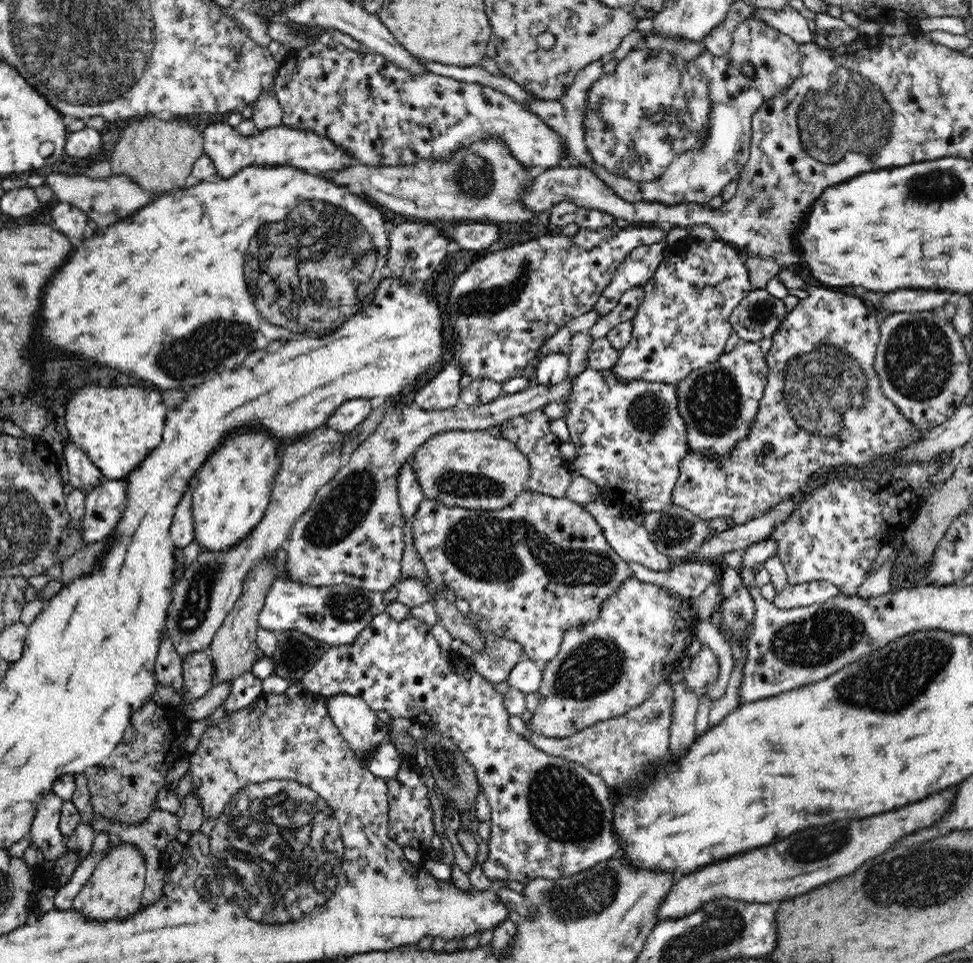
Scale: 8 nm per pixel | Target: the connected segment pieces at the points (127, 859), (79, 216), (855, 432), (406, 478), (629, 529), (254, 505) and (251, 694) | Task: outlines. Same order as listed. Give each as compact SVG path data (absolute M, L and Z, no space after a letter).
M122 842L109 850L94 870L92 877L82 887L72 902L72 909L82 917L98 922L122 920L140 912L141 896L144 890L147 865L142 849L128 842Z
M58 203L52 208L53 225L64 236L72 240L72 244L80 244L82 238L86 238L86 226L88 215L79 208L68 203Z
M809 285L804 289L808 293L808 298L800 300L799 304L787 314L787 318L779 325L779 328L772 334L772 345L766 355L766 363L768 363L768 376L766 376L766 387L763 398L760 401L760 408L758 414L754 416L754 424L750 424L750 434L744 440L738 440L738 444L734 446L734 450L724 456L724 458L717 458L717 456L705 456L701 452L688 452L680 464L680 476L676 480L674 490L672 490L672 503L674 505L682 506L686 510L690 510L701 519L710 520L718 517L732 518L732 524L742 524L764 514L772 507L775 507L781 500L784 500L788 495L798 497L798 506L794 508L794 512L790 512L790 516L782 523L776 526L775 530L771 532L768 538L776 540L778 543L778 550L776 555L780 558L786 574L787 582L789 584L802 584L804 582L828 581L840 589L844 595L856 595L858 588L868 576L872 563L876 558L880 548L888 542L895 541L899 535L906 530L908 523L914 520L913 516L918 514L922 508L925 500L934 492L938 490L931 482L930 477L939 471L939 468L955 453L942 452L940 456L936 456L934 460L930 460L928 464L896 464L896 468L892 472L882 474L880 478L862 478L862 480L852 480L845 478L839 474L839 468L842 465L849 467L856 467L861 469L868 463L871 463L878 457L887 457L908 443L917 441L922 435L922 430L916 430L913 424L890 402L888 398L882 393L879 378L875 371L875 358L877 346L880 338L880 328L874 314L870 314L866 304L862 302L863 298L854 298L854 296L846 296L840 292L834 292L834 289L824 286Z
M411 460L406 462L400 470L398 476L398 500L403 514L403 520L411 522L414 512L419 504L425 499L416 473L411 465Z
M603 500L596 502L589 502L582 505L586 511L590 511L590 514L598 521L600 529L604 532L608 544L614 547L614 551L622 557L627 563L638 562L642 566L646 566L650 570L656 570L656 572L664 572L670 570L670 561L665 554L660 553L656 548L654 542L650 538L650 534L633 519L628 517L628 514L624 512L623 508L619 506L610 506Z
M236 430L228 434L218 450L210 454L210 458L200 466L197 472L197 482L192 495L191 513L193 516L194 535L201 552L222 552L232 548L234 544L244 540L266 514L270 494L278 472L280 462L276 457L276 440L268 438L262 430Z
M252 671L238 675L238 678L232 681L231 691L225 700L225 712L233 713L254 702L264 691L262 681L263 679L256 677Z

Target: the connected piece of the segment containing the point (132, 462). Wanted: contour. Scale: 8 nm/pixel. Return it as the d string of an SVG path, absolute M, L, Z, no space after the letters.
M86 386L74 392L63 414L70 438L84 450L103 476L121 480L140 467L149 452L161 443L166 411L162 396L154 390Z

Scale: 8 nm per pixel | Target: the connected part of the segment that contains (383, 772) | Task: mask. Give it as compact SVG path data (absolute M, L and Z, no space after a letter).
M384 742L378 749L364 760L364 767L375 776L383 778L386 782L394 780L399 774L405 757L397 752L397 749L389 742Z

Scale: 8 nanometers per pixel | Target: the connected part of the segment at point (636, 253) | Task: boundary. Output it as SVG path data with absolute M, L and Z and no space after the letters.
M664 239L654 244L642 245L628 254L594 306L599 312L599 318L606 316L619 303L624 292L642 287L654 276L657 267L662 263L667 244Z

